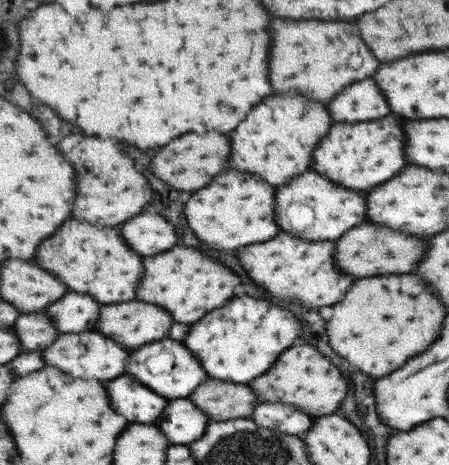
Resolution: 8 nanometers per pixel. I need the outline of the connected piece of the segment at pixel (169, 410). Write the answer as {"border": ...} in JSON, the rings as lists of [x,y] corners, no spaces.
{"border":[[[185,398],[171,399],[161,411],[155,427],[165,433],[173,445],[189,445],[199,440],[211,422],[199,407]]]}

